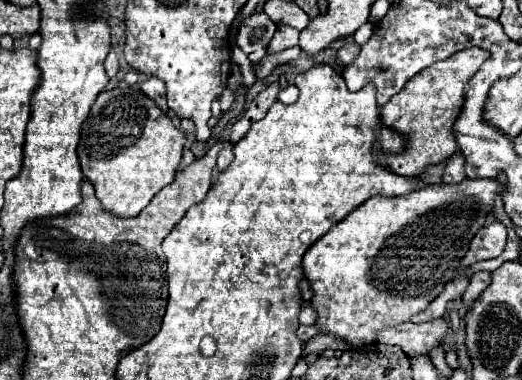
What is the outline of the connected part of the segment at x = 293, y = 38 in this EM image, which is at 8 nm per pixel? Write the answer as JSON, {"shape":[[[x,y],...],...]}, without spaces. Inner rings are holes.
{"shape":[[[279,27],[279,31],[273,35],[271,43],[269,43],[269,49],[267,49],[267,55],[275,55],[275,53],[281,53],[289,47],[295,47],[299,43],[299,31],[293,29],[293,27]]]}

